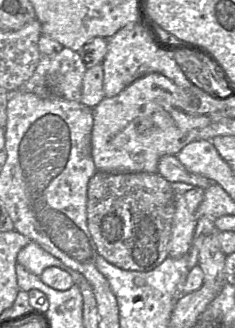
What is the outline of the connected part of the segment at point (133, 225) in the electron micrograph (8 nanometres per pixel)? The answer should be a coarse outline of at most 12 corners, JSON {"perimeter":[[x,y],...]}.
{"perimeter":[[97,171],[87,226],[98,255],[148,272],[176,210],[157,173]]}

